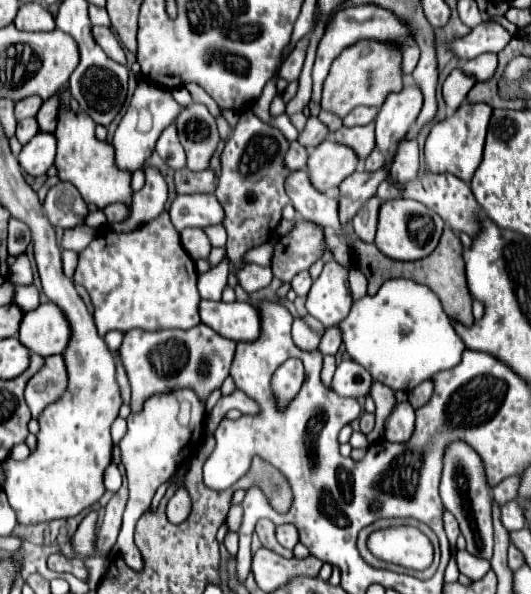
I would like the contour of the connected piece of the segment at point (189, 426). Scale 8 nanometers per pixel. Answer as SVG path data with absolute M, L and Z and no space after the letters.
M171 390L165 394L153 394L143 402L141 412L127 416L127 434L119 442L121 464L125 466L129 482L129 500L123 514L123 526L117 538L117 544L111 550L111 556L121 556L135 570L143 566L141 554L133 544L133 530L141 514L151 506L155 490L171 478L179 466L187 464L193 458L193 450L201 446L203 438L203 418L205 402L193 394L193 390Z

